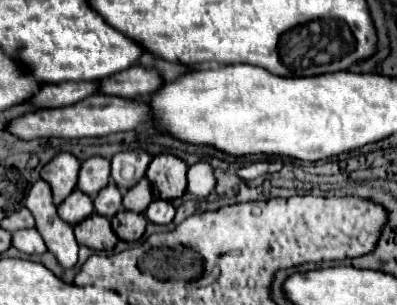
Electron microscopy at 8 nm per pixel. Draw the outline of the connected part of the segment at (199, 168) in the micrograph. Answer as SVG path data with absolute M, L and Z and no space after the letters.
M198 162L188 170L188 192L206 198L214 190L214 172L208 162Z

